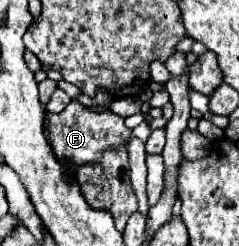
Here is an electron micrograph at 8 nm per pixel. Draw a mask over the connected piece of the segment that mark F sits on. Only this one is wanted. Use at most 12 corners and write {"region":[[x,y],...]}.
{"region":[[74,100],[48,112],[46,136],[72,174],[132,130],[110,110]]}

